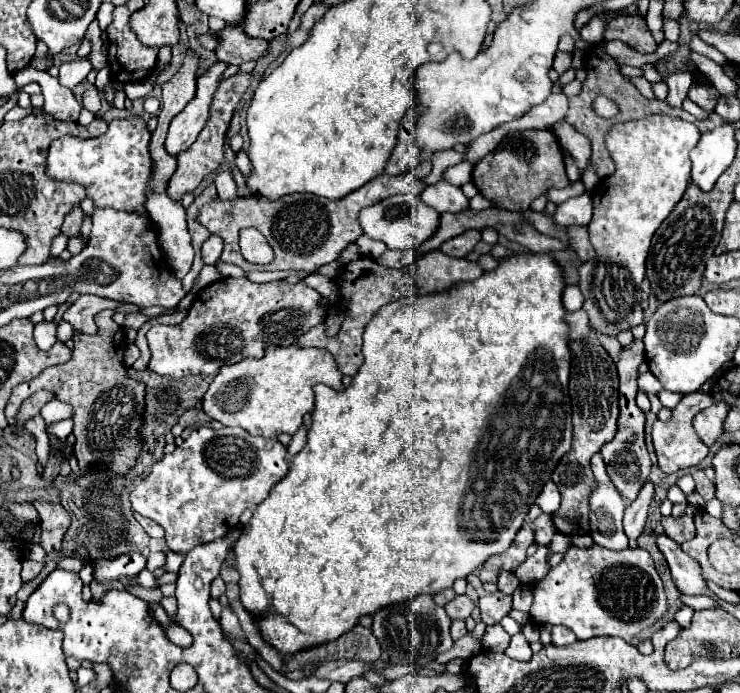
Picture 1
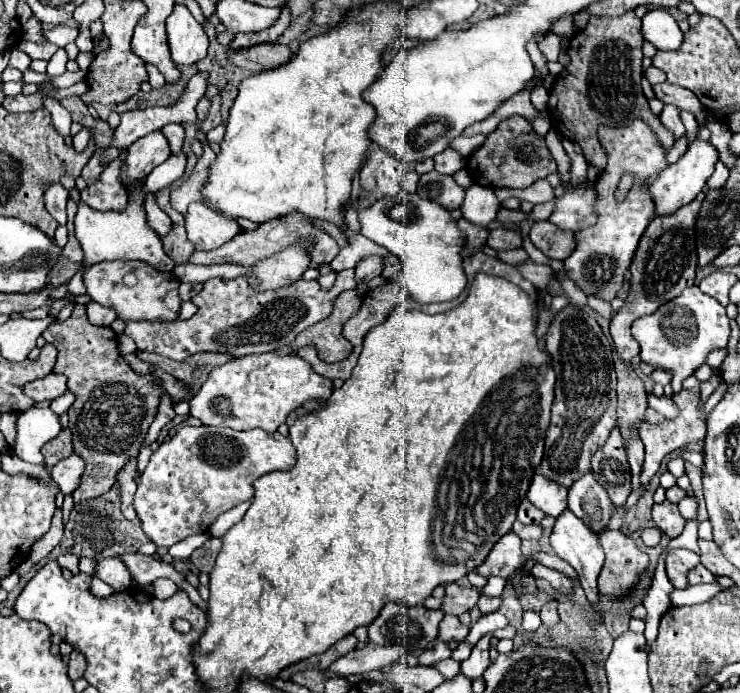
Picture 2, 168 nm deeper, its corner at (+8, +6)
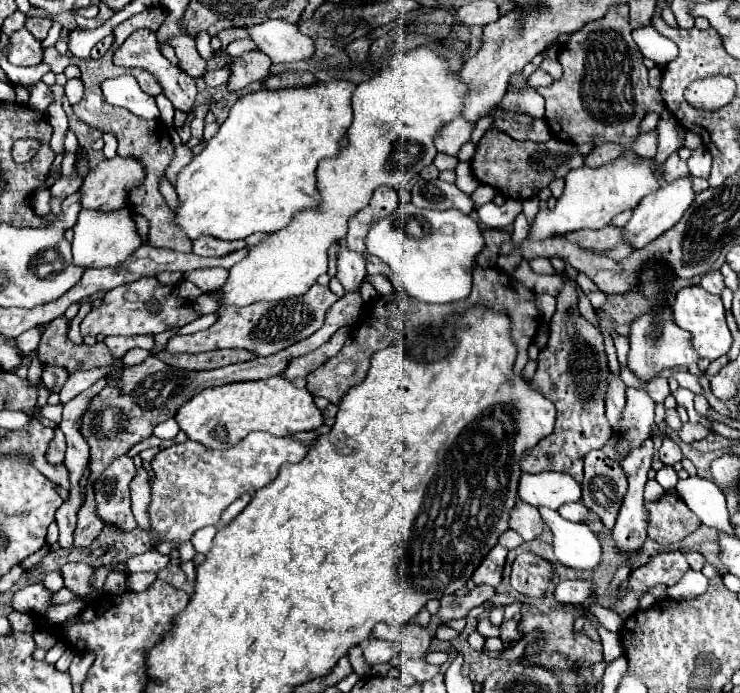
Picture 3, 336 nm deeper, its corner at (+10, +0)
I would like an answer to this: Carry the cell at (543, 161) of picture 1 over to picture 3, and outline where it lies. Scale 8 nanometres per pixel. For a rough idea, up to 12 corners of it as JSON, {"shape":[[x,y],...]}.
{"shape":[[490,128],[470,166],[478,182],[526,200],[584,166],[570,142],[516,142]]}

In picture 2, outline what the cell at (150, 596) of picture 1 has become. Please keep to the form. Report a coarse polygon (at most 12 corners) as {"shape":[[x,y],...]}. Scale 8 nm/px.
{"shape":[[92,578],[90,590],[96,596],[112,596],[116,592],[100,578]]}

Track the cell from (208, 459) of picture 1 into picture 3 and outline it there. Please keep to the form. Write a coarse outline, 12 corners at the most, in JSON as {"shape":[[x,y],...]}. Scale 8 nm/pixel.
{"shape":[[250,432],[160,450],[150,522],[190,540],[310,446]]}

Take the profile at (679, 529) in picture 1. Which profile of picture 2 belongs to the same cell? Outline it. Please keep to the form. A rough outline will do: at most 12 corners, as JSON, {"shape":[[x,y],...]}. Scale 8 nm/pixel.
{"shape":[[668,500],[652,506],[656,526],[668,536],[682,534],[686,520]]}

